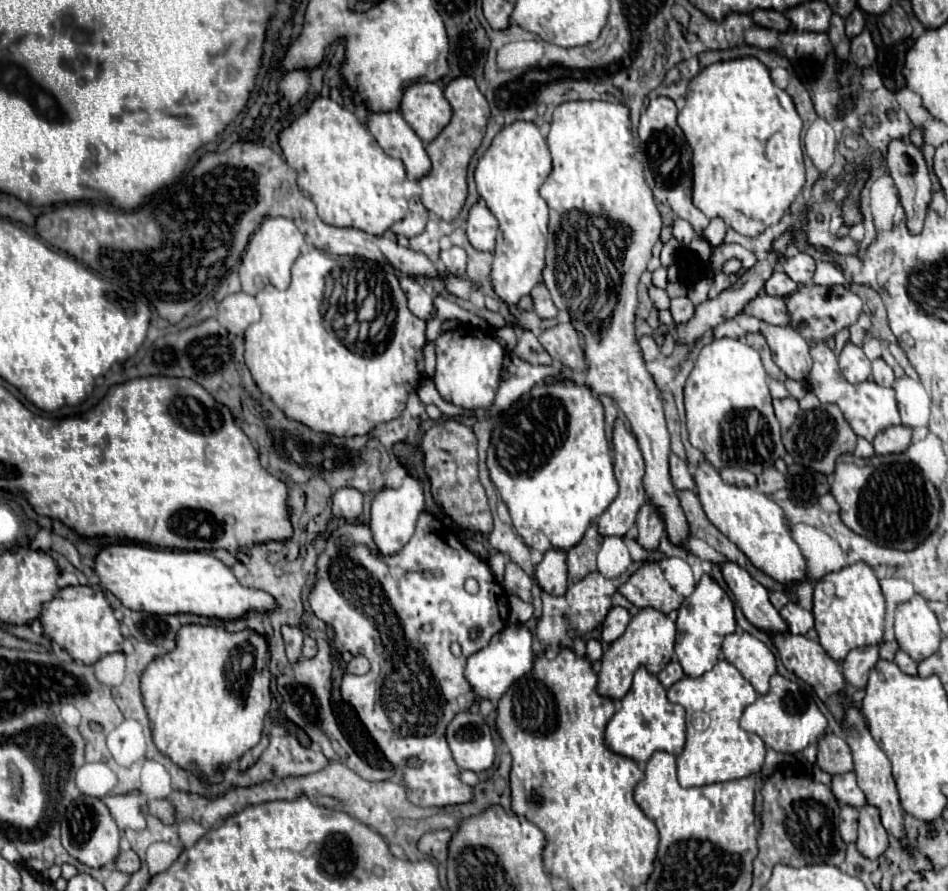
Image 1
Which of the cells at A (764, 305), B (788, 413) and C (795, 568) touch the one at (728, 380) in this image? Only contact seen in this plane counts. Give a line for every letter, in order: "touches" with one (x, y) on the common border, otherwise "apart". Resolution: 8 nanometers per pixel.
A: apart
B: touches (772, 406)
C: touches (711, 464)

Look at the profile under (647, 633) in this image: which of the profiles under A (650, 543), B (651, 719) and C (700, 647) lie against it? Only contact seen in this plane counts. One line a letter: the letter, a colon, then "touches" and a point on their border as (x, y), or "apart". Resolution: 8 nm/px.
A: apart
B: touches (633, 676)
C: touches (675, 639)

